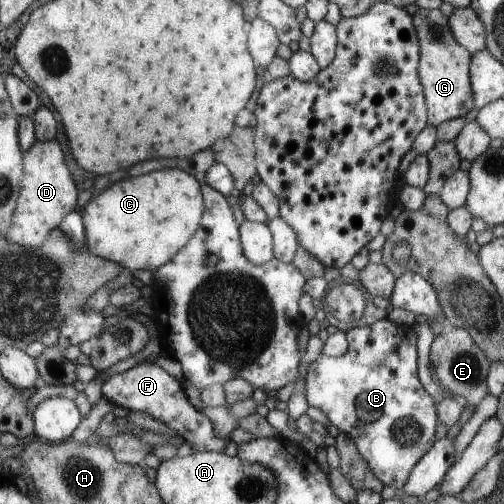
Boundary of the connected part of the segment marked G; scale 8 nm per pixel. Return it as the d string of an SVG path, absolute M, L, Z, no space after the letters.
M417 9L413 20L419 40L420 58L417 72L423 86L428 122L437 128L445 121L466 117L468 112L475 108L469 73L472 55L456 42L450 32L449 17L440 9Z

